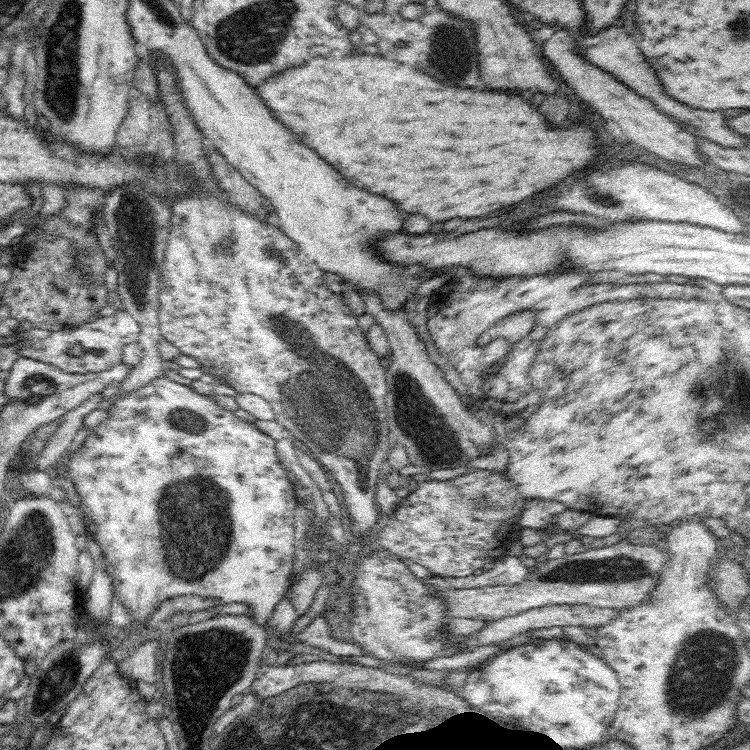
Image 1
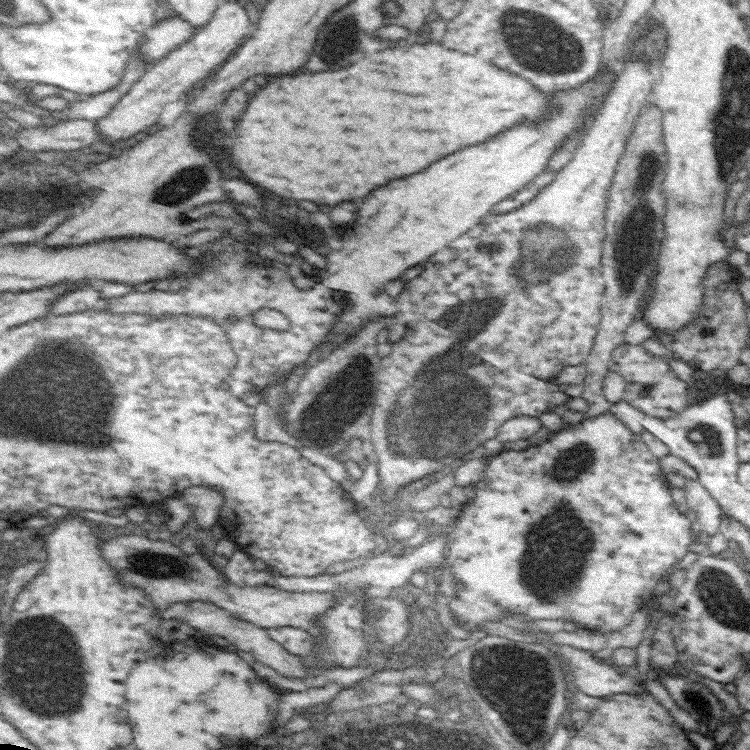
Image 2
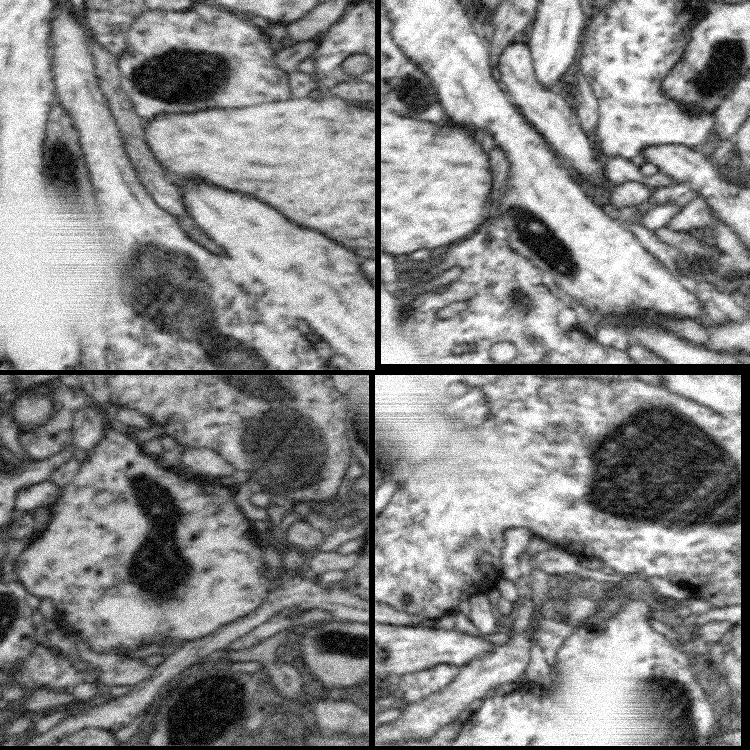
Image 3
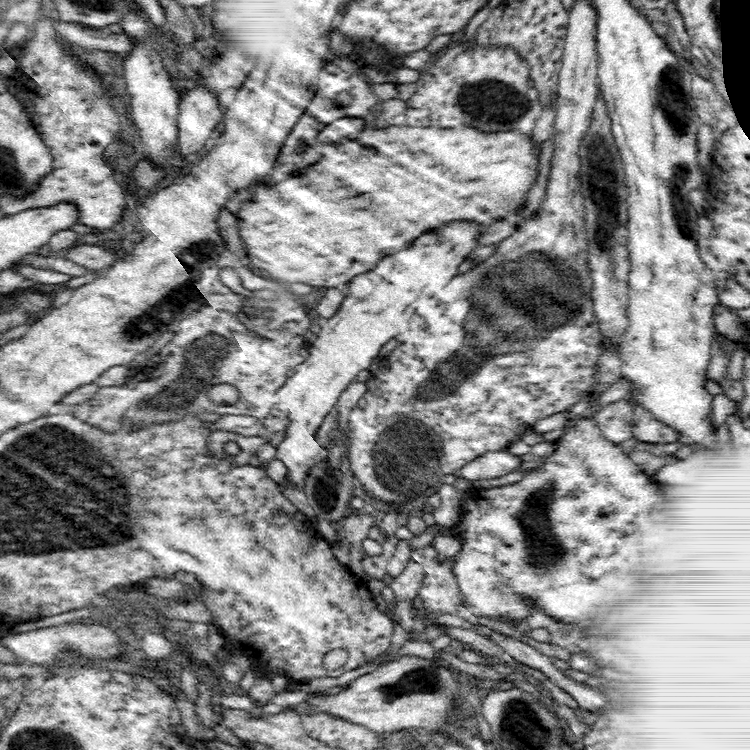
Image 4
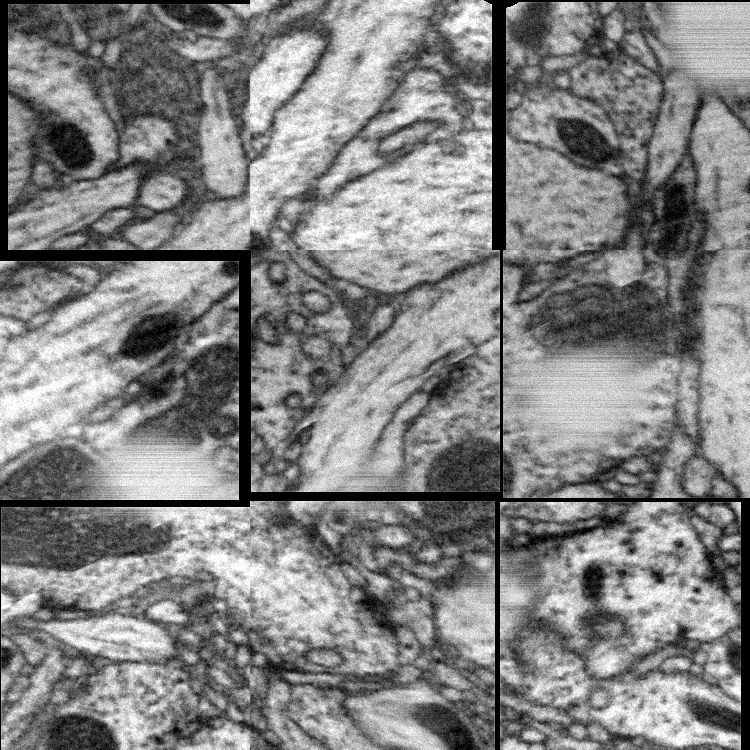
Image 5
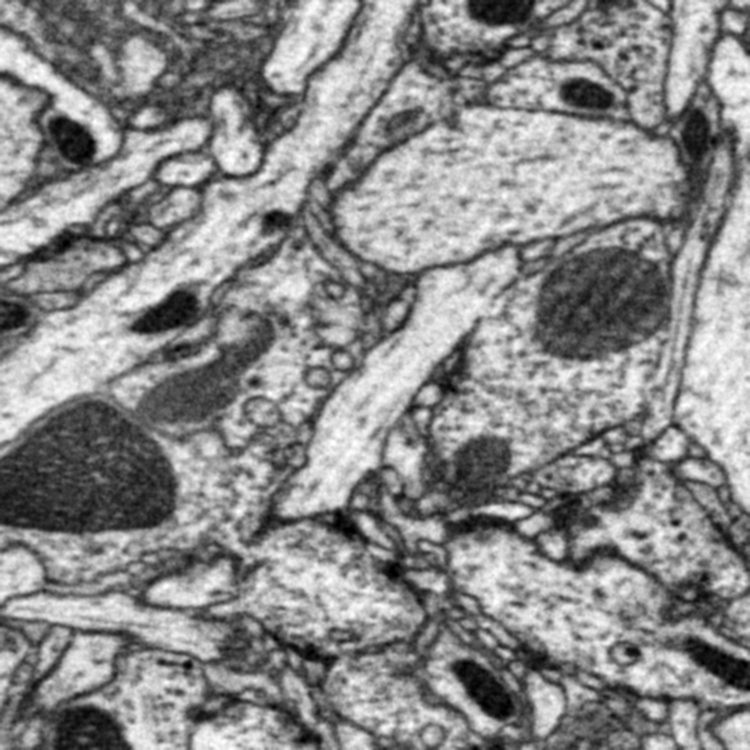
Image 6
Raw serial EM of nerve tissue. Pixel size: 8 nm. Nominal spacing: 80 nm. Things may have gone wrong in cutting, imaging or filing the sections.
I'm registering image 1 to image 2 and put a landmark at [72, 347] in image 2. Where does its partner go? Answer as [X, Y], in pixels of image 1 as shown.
[722, 347]

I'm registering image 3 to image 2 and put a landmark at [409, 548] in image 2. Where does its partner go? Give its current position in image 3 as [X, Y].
[323, 573]

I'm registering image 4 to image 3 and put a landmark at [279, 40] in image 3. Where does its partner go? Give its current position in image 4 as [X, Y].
[404, 64]

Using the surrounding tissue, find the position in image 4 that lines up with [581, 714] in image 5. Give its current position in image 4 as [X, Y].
[556, 649]

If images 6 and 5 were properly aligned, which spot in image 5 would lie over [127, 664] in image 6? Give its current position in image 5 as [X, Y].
[127, 685]

